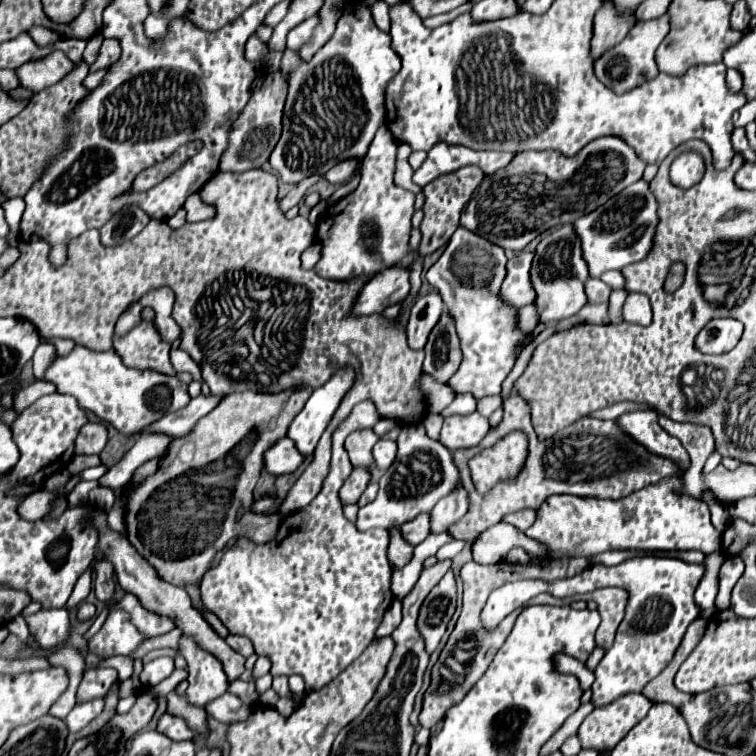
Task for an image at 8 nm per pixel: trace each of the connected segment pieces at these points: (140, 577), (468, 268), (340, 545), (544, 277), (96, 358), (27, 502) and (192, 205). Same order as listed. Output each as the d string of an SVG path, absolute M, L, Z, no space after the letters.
M97 509L97 515L93 515L93 523L97 523L97 527L101 527L101 539L97 543L97 549L99 551L105 551L105 557L113 563L115 567L115 573L117 573L117 579L119 579L119 585L127 591L127 593L133 593L139 597L141 605L149 611L155 611L155 613L161 613L161 615L169 615L175 625L183 631L183 635L189 635L191 639L197 639L197 643L201 645L201 649L209 651L211 655L215 655L221 663L223 663L223 669L229 677L229 681L233 679L239 679L239 675L243 673L243 663L245 663L245 657L243 655L237 655L227 643L223 637L219 637L211 627L209 623L201 617L201 613L191 605L191 599L187 595L187 591L183 587L173 587L165 581L161 581L155 573L155 569L135 551L135 547L127 541L125 535L117 535L117 531L109 531L109 525L107 525L107 513Z
M459 227L443 255L427 271L429 283L437 289L445 307L455 317L457 333L461 337L463 361L457 373L449 379L449 387L455 393L471 393L475 399L499 395L501 383L515 365L515 347L525 339L525 335L515 329L517 311L499 301L505 263L507 257L501 247L473 235L473 231L465 231L465 227Z
M367 399L367 401L361 401L359 405L353 407L353 411L349 413L349 417L339 425L339 429L333 433L333 457L331 457L331 467L329 467L329 475L325 477L325 483L319 491L319 495L313 499L313 503L309 503L309 507L303 507L295 513L291 513L289 517L285 517L285 521L279 525L275 539L273 541L267 541L267 543L255 543L251 541L249 537L239 537L223 555L223 559L219 561L217 567L211 567L203 581L201 581L201 601L203 605L213 611L221 623L231 631L231 633L237 633L237 635L243 635L247 639L251 639L253 647L255 647L255 653L259 657L267 657L271 661L271 675L277 677L277 675L301 675L305 679L305 685L307 685L307 691L317 691L321 687L325 687L331 679L335 679L347 665L351 665L363 651L365 647L373 641L375 637L375 631L377 627L381 625L381 619L385 615L385 611L389 609L391 601L393 601L393 593L391 593L391 573L393 573L393 567L387 559L387 547L389 547L389 531L387 529L369 529L369 531L359 531L353 523L349 523L343 515L343 505L339 501L339 489L341 485L345 483L345 479L349 479L351 471L353 471L353 465L347 457L347 451L343 447L347 435L351 431L357 431L357 429L367 429L367 427L373 427L377 421L381 419L381 415L377 413L377 407Z
M563 225L537 245L533 267L531 267L531 283L537 293L535 309L539 313L541 323L557 323L561 319L569 319L579 313L587 303L585 281L589 279L587 263L581 257L581 243L571 225Z
M77 345L67 357L57 357L43 379L55 383L59 393L73 395L81 407L93 411L99 419L111 423L123 435L137 433L163 415L179 411L191 399L187 385L177 377L163 375L153 369L125 367L123 359L119 359L113 349L97 353Z
M35 491L31 495L21 497L21 507L17 507L17 511L21 511L21 517L27 521L37 521L41 519L47 511L49 511L49 503L55 495L51 491Z
M199 193L189 195L189 199L185 201L185 211L187 211L187 221L205 221L215 217L215 207L205 203L199 197Z

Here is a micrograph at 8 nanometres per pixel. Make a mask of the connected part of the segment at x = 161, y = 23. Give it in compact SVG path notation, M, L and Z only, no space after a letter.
M149 15L144 22L144 31L147 37L151 39L159 39L165 35L165 27L167 27L167 19L159 19L155 15Z

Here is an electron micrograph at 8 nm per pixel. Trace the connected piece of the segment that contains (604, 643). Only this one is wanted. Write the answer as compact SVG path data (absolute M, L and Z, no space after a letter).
M609 587L591 595L583 595L583 599L593 599L597 603L597 611L601 615L601 625L597 629L597 647L609 649L613 645L615 629L625 615L627 593L621 588Z

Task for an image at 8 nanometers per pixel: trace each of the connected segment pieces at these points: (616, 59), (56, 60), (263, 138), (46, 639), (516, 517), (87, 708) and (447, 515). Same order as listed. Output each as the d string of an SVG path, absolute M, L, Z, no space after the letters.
M661 15L651 21L637 21L635 27L629 31L629 35L619 45L611 47L607 53L601 55L601 59L595 61L597 79L615 93L625 93L625 91L653 79L659 73L659 69L655 65L655 51L667 33L669 33L669 15Z
M53 49L49 53L49 59L43 59L41 63L25 63L25 67L19 67L15 73L21 87L27 87L33 93L37 93L43 87L61 81L71 69L73 69L71 59L63 51Z
M279 73L263 75L255 87L253 97L249 99L247 107L241 111L241 115L233 121L229 129L229 147L225 149L225 155L221 155L219 171L249 171L255 167L261 167L269 161L271 151L275 149L279 135L281 135L281 115L287 95L287 83Z
M67 609L39 611L25 617L25 621L29 623L29 633L35 635L37 643L41 643L41 647L47 651L63 645L71 635L71 619Z
M527 507L527 509L519 509L515 513L507 514L502 521L515 525L521 531L525 531L535 519L537 519L537 509Z
M93 699L89 703L79 703L73 707L73 711L67 715L65 723L69 733L77 733L83 727L87 727L99 713L103 711L103 699Z
M459 487L449 497L441 499L431 511L431 533L445 533L453 523L457 523L467 513L467 491Z

